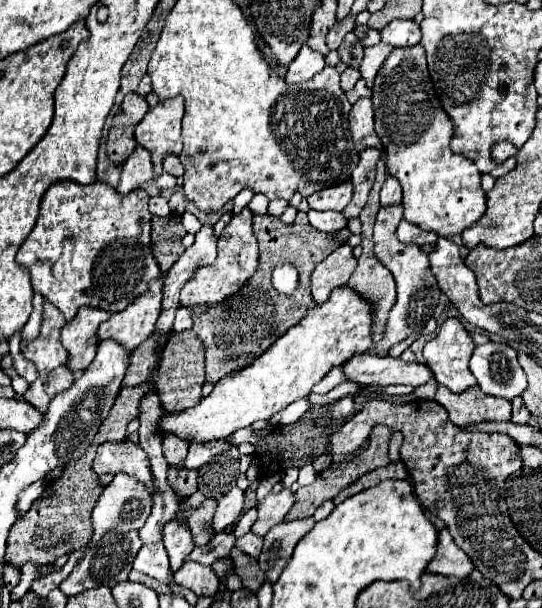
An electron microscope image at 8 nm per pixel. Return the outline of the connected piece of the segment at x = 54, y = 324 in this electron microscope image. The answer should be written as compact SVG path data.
M45 301L39 337L29 343L21 343L23 357L39 365L39 375L47 375L55 367L67 363L67 349L61 345L61 327L65 323L67 321L63 313L49 301Z

